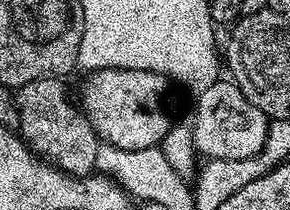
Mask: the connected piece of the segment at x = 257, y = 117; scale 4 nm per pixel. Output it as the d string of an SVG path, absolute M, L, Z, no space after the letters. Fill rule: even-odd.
M216 81L198 92L195 116L189 120L194 148L207 159L244 159L261 153L267 140L269 120L257 105L253 105L230 81Z

